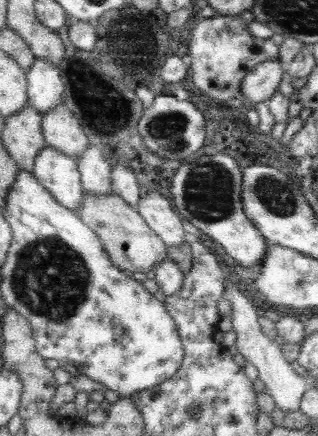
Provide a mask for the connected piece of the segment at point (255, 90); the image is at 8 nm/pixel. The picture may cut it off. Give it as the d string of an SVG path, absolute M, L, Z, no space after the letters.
M271 60L269 62L263 62L257 64L254 68L251 68L241 79L239 92L243 96L244 100L249 105L257 104L257 102L267 102L268 99L277 91L277 85L281 79L281 75L284 68L279 66L277 60Z

